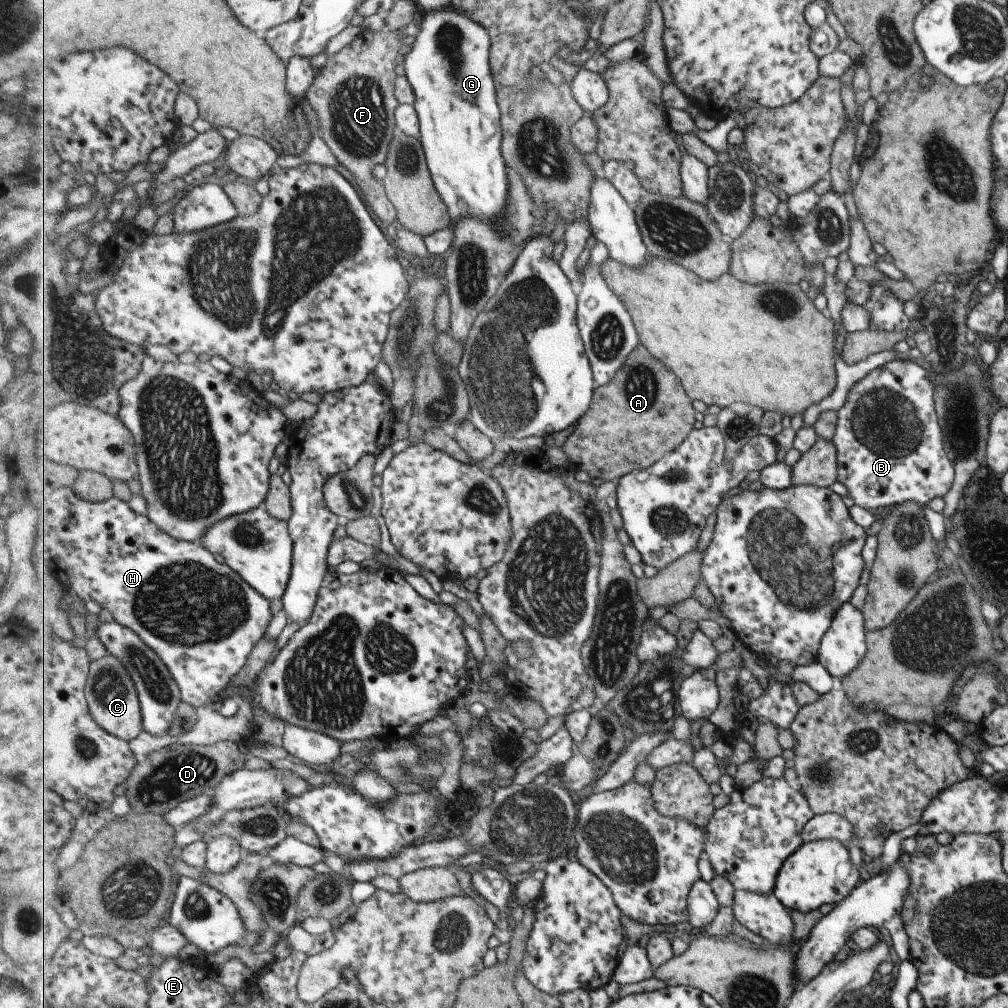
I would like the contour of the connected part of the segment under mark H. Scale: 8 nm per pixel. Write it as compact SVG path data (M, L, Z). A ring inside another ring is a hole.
M61 487L59 489L39 490L31 495L30 499L33 510L39 510L38 524L35 536L33 537L32 550L30 554L31 564L34 569L43 572L46 577L51 578L57 586L58 593L76 593L81 596L94 609L99 607L107 608L119 624L126 625L127 628L137 632L161 658L171 670L179 688L181 689L182 702L187 702L193 707L204 707L211 702L215 702L221 696L221 692L229 685L233 676L237 676L248 663L249 655L253 648L265 637L265 630L269 622L273 620L271 614L271 604L268 597L263 596L261 592L253 588L240 575L235 572L227 563L217 562L214 554L205 548L201 543L183 541L171 536L164 529L159 528L148 515L142 516L131 510L131 506L121 498L113 497L106 501L93 502L81 498L73 487Z

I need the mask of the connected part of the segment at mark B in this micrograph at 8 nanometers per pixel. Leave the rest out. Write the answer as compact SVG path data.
M898 359L887 362L868 372L863 378L855 382L846 394L843 405L836 412L835 432L830 438L835 446L836 452L836 472L837 481L841 482L847 489L847 494L854 504L867 510L877 510L893 504L903 504L904 502L915 502L915 504L926 505L929 500L935 497L942 497L953 482L953 467L949 464L948 457L945 456L943 443L941 442L941 431L937 424L937 417L934 409L934 392L933 379L934 373L927 372L916 363L909 360Z

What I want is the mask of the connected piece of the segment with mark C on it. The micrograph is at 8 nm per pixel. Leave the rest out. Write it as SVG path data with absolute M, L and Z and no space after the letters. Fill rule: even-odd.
M108 654L105 658L92 662L86 695L97 724L100 724L107 732L113 733L113 736L129 742L145 730L137 686L129 670L115 656Z

